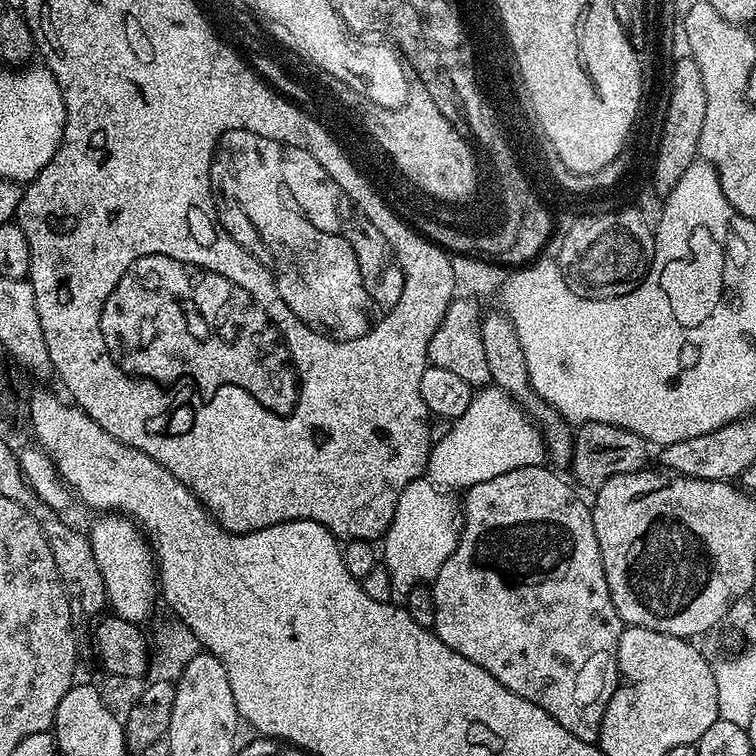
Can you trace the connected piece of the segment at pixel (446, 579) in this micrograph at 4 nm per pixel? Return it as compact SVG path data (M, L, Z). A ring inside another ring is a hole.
M522 466L518 470L498 474L487 482L478 482L463 493L460 541L454 554L446 558L446 566L438 570L435 580L430 584L434 598L434 631L438 639L450 646L450 650L482 666L486 674L498 678L498 682L502 682L506 690L518 694L518 698L526 698L526 702L534 702L534 706L546 710L546 714L550 714L550 718L566 726L566 730L570 730L574 738L582 738L582 742L596 744L600 738L600 723L606 706L622 680L616 655L620 635L623 634L626 625L621 620L618 610L614 610L610 586L606 586L606 570L602 566L602 554L598 550L598 538L594 534L589 501L584 501L579 496L581 493L567 479L564 481L558 473L551 470L556 471L548 466Z

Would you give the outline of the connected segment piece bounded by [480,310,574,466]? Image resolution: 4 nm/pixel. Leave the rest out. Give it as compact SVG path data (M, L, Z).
M497 310L483 317L480 321L483 349L486 350L487 365L492 375L491 383L500 388L507 396L519 402L530 413L531 419L538 425L544 437L546 456L553 465L572 463L573 429L567 420L550 404L545 404L532 390L530 374L526 366L526 354L522 350L522 342L518 338L518 330L514 322L503 311Z

